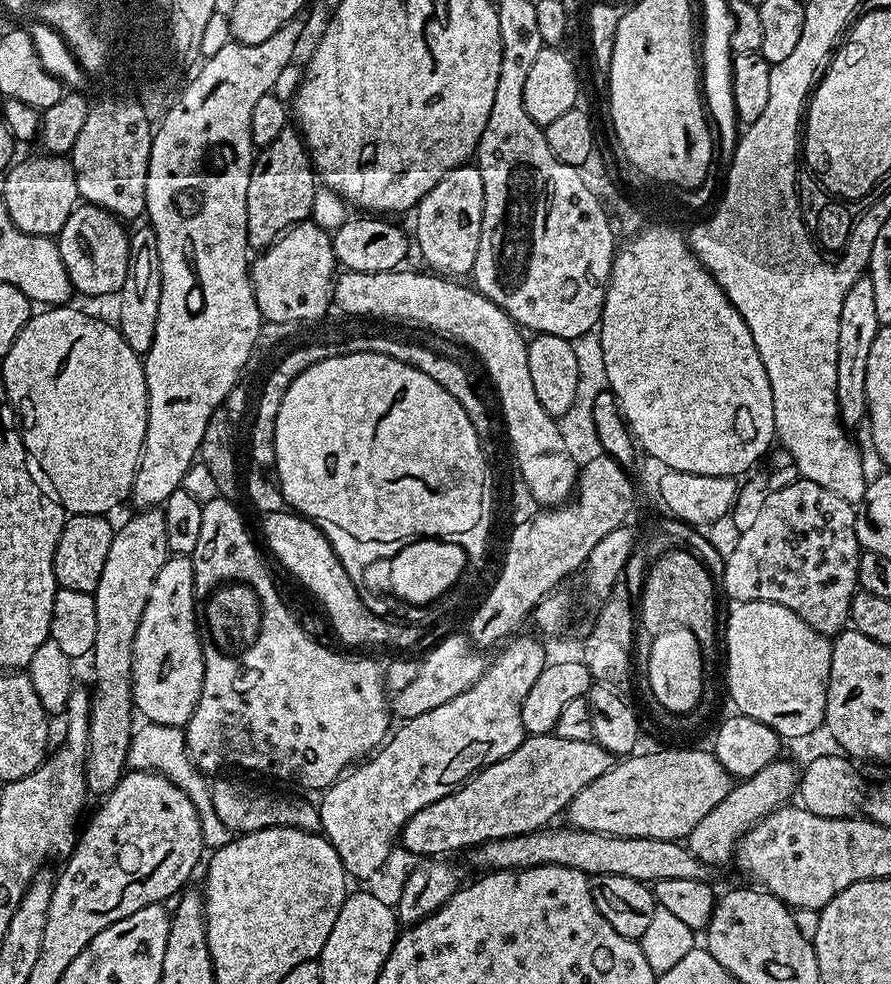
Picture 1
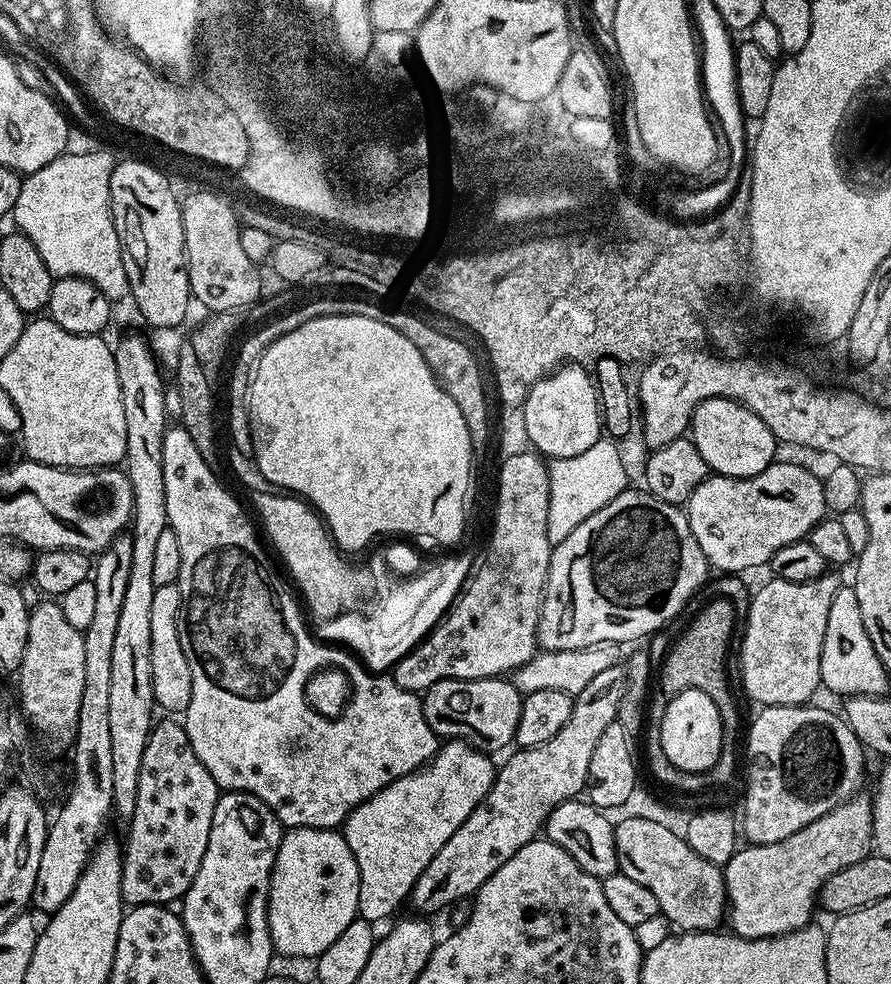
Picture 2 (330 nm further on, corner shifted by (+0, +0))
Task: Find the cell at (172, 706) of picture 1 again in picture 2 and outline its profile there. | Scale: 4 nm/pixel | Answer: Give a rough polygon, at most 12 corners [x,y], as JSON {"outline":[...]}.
{"outline":[[179,583],[154,590],[156,704],[183,713],[192,693],[180,641]]}

